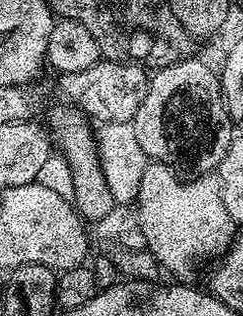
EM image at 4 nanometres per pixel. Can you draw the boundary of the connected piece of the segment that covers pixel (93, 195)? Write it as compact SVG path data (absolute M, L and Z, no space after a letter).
M60 107L49 113L47 128L56 152L64 157L73 172L73 196L75 208L86 222L101 221L115 208L111 195L111 187L107 187L107 179L103 175L101 157L97 154L97 138L95 129L84 113L76 107Z

